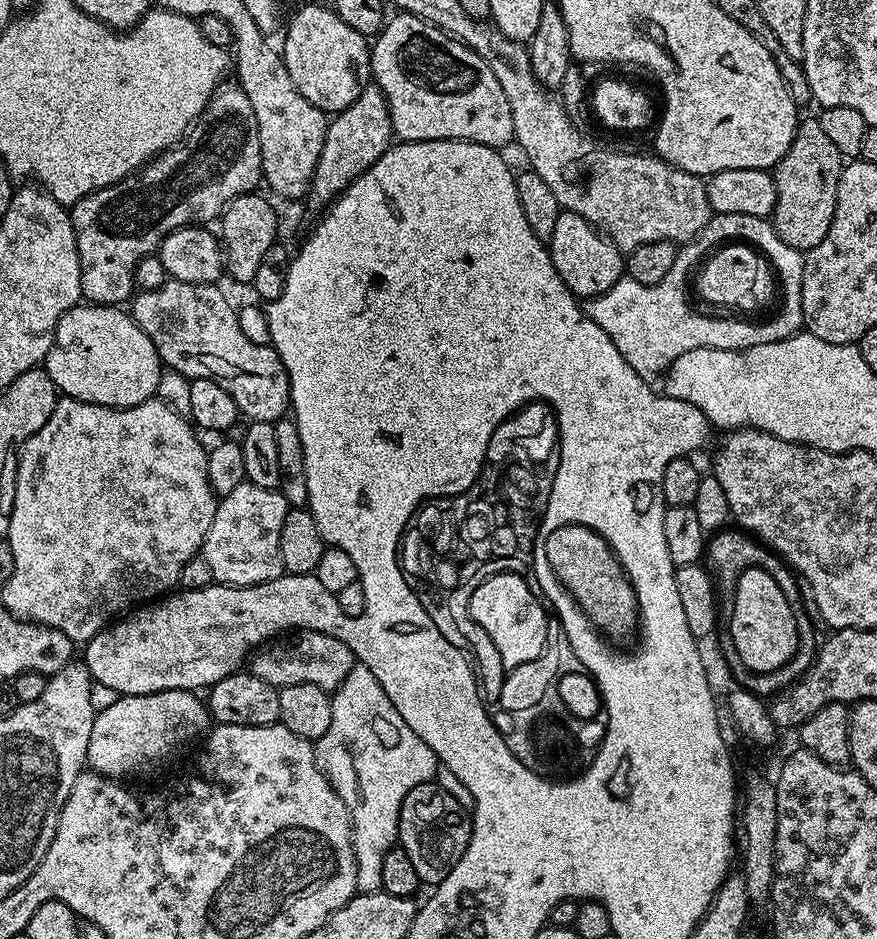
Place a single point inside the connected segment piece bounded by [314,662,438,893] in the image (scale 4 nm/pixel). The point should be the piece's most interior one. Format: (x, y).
(372, 759)

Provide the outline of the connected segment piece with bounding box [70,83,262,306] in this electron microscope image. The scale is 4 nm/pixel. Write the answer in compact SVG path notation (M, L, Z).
M225 83L217 88L216 93L208 99L208 104L200 114L200 119L193 123L188 129L186 135L179 142L172 145L159 156L153 156L143 168L139 168L132 175L124 180L119 180L116 184L106 186L97 192L91 192L89 196L84 196L76 204L71 205L72 225L74 234L78 242L78 262L80 263L80 294L85 301L91 302L96 306L124 306L133 299L137 291L136 286L136 267L142 258L153 255L159 249L162 241L174 230L191 225L193 222L208 222L204 220L215 221L223 213L224 208L234 198L245 194L252 194L257 191L256 187L262 184L262 150L258 142L258 122L254 118L254 110L250 106L250 98L235 83Z

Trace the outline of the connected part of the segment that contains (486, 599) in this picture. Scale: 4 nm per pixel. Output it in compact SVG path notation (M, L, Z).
M512 576L492 579L473 597L472 608L476 619L491 633L504 659L513 666L520 661L537 661L544 639L544 619L537 608L533 587Z

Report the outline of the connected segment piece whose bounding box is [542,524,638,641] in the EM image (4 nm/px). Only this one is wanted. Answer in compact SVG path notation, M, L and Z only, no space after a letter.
M585 524L558 526L558 530L551 532L544 540L542 555L546 562L550 562L552 573L559 578L565 590L576 599L576 605L588 615L593 628L613 641L637 631L636 591L624 575L620 559L597 532Z

